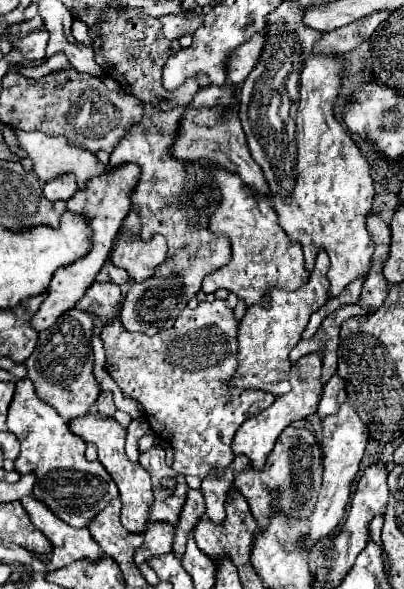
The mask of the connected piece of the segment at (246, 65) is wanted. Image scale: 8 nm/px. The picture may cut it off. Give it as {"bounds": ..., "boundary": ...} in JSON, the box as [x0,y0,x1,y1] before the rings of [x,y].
{"bounds":[228,32,264,84],"boundary":[[[264,32],[254,34],[250,42],[244,42],[242,46],[238,46],[238,50],[234,50],[228,62],[228,76],[232,84],[242,84],[246,80],[246,76],[258,62],[262,46],[264,46]]]}

